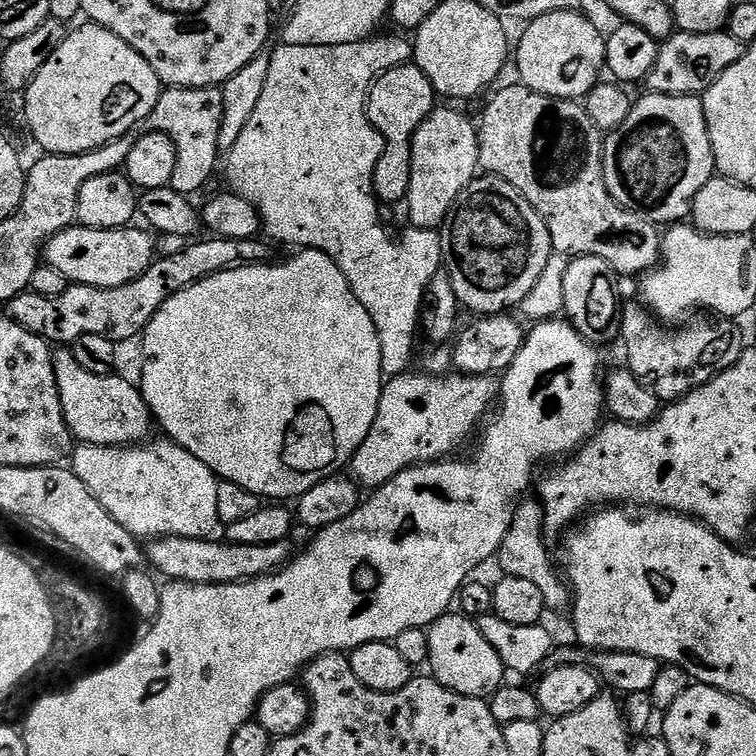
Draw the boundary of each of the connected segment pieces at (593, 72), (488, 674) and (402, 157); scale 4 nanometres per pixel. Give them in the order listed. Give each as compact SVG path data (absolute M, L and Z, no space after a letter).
M555 12L554 14L546 14L542 18L537 20L527 21L524 33L520 36L520 45L515 45L514 48L514 64L516 60L516 68L520 71L520 76L518 76L519 83L523 84L524 87L529 88L532 92L537 92L543 96L553 96L559 100L575 100L577 102L583 101L588 93L591 91L596 84L601 83L602 76L600 76L600 71L603 73L606 68L606 61L604 59L604 45L606 43L605 33L602 31L599 32L590 21L584 17L584 14L580 12Z
M463 614L452 615L440 616L433 622L431 628L427 629L430 642L428 664L431 675L442 686L463 696L490 698L506 680L506 669L502 658L498 658L494 646L490 646L486 638L482 638L482 630L475 619Z
M409 62L402 67L391 68L372 84L368 94L368 117L376 132L382 134L384 150L372 179L373 195L380 201L400 203L407 197L410 176L413 173L412 146L415 133L437 107L438 97L433 84L423 70Z

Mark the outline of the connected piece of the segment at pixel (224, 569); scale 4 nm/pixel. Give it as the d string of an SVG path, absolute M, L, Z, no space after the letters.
M161 536L152 538L146 544L146 560L153 573L161 572L168 582L182 584L239 584L246 580L257 580L260 576L269 576L271 572L278 572L285 564L293 559L291 539L282 542L274 542L270 546L238 546L229 544L223 539L205 538L174 538L173 536Z

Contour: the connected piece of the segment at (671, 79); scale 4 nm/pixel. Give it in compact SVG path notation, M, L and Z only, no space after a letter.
M727 30L714 34L690 34L689 32L673 31L667 40L660 44L658 62L654 64L654 70L650 70L646 81L648 92L658 94L670 94L671 96L700 96L738 58L742 58L746 45L738 42Z

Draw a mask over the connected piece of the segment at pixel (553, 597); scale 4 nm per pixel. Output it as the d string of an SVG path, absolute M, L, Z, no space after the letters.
M536 498L527 500L517 503L511 526L507 530L506 538L503 539L503 546L497 552L496 562L499 562L501 573L504 576L525 579L534 586L538 586L544 605L549 611L562 609L565 611L570 604L571 589L559 574L557 567L555 570L544 544L546 533L544 531L543 505Z

